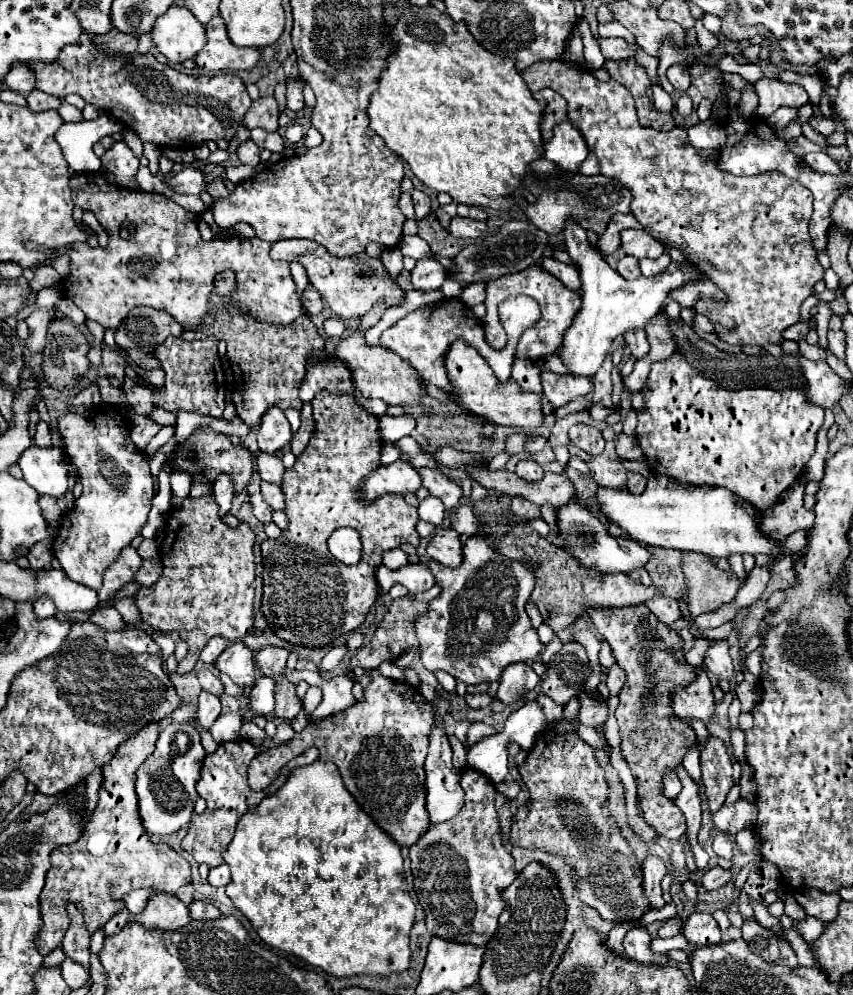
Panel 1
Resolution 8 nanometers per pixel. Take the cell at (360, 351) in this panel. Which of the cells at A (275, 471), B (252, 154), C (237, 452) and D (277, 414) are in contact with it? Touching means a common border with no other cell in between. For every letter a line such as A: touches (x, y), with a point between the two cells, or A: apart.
A: apart
B: apart
C: apart
D: apart

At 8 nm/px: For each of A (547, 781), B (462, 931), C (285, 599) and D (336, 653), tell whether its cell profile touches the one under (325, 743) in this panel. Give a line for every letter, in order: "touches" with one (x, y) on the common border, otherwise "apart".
A: apart
B: touches (421, 835)
C: apart
D: apart

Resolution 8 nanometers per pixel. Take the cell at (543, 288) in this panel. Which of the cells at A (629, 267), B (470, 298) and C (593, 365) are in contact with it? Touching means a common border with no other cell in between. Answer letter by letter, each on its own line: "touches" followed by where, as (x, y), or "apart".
A: apart
B: touches (485, 292)
C: touches (569, 323)

